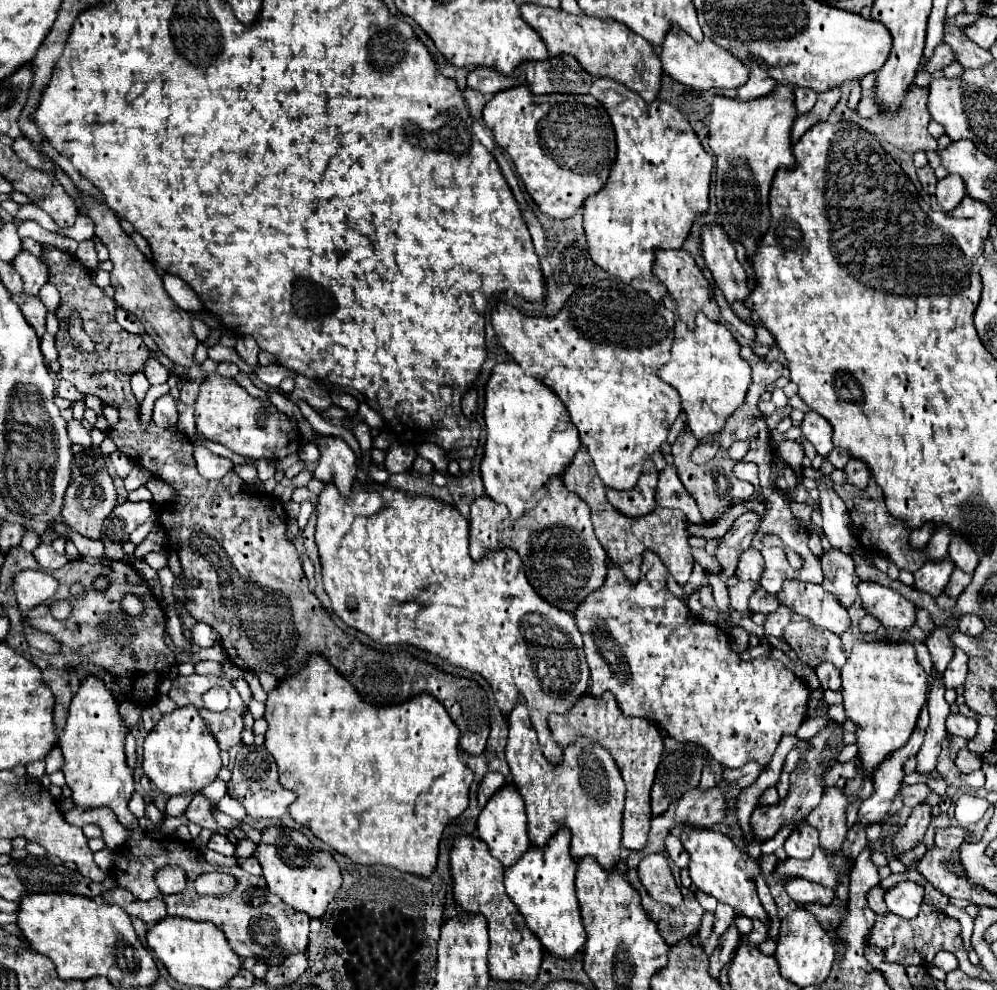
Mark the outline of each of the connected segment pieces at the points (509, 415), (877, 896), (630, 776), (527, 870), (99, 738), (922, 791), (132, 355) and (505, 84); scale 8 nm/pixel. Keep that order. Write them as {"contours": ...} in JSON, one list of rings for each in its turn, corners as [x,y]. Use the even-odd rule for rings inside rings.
{"contours":[[[[515,361],[495,365],[491,379],[485,387],[485,423],[487,423],[487,443],[485,457],[481,461],[481,479],[485,485],[485,495],[495,503],[507,505],[511,519],[523,517],[529,509],[533,509],[539,499],[547,493],[547,485],[551,477],[561,477],[575,453],[581,447],[579,433],[571,419],[567,417],[567,409],[551,389],[541,385],[537,379],[527,377],[523,369]]],[[[879,885],[869,891],[867,901],[869,901],[869,907],[871,907],[873,913],[877,913],[877,915],[887,913],[887,905],[885,905],[885,901],[883,901],[883,889],[881,889]]],[[[605,693],[601,699],[593,699],[591,695],[585,695],[575,703],[575,707],[569,713],[549,715],[549,729],[551,729],[551,737],[561,747],[571,745],[571,741],[575,741],[577,735],[585,735],[591,737],[591,741],[603,745],[611,753],[627,787],[625,813],[623,813],[623,847],[629,851],[643,849],[643,845],[647,843],[647,833],[651,823],[649,793],[663,751],[663,737],[659,729],[647,719],[625,717],[611,693]]],[[[559,829],[545,849],[529,847],[529,851],[511,869],[505,869],[505,891],[509,899],[525,917],[527,927],[541,941],[543,949],[559,959],[575,957],[585,945],[585,929],[575,895],[577,865],[569,855],[569,841],[569,829]]],[[[93,675],[85,677],[83,685],[71,701],[67,725],[59,737],[59,747],[65,757],[65,781],[73,791],[71,799],[75,801],[75,805],[85,809],[107,807],[115,811],[117,821],[133,831],[133,839],[139,839],[143,833],[139,827],[139,819],[127,809],[133,797],[133,771],[125,763],[125,735],[127,727],[119,717],[117,703],[111,691],[107,691],[101,679]]],[[[925,783],[909,785],[901,793],[903,793],[903,801],[905,801],[907,807],[915,807],[919,803],[927,803],[927,805],[935,807],[939,803],[939,795],[935,791],[931,791]]],[[[43,245],[41,259],[43,259],[43,263],[49,269],[51,283],[61,293],[61,303],[59,303],[59,309],[57,309],[57,319],[67,319],[71,315],[71,311],[77,309],[81,313],[83,327],[85,327],[87,335],[97,343],[97,351],[93,355],[77,353],[73,349],[71,341],[69,341],[67,331],[61,327],[57,337],[55,337],[55,343],[57,343],[57,349],[59,349],[59,363],[61,363],[61,371],[57,373],[57,377],[73,383],[85,395],[99,397],[105,405],[137,405],[135,395],[131,391],[129,379],[131,379],[133,373],[143,371],[143,365],[147,363],[147,359],[151,355],[149,347],[143,343],[143,339],[139,335],[127,333],[115,321],[113,299],[109,299],[93,283],[91,273],[77,261],[77,257],[73,257],[71,253],[59,251],[57,247]]],[[[479,67],[469,71],[467,77],[467,87],[475,89],[479,93],[483,93],[485,97],[493,97],[497,91],[505,91],[517,85],[523,85],[523,75],[521,77],[513,77],[513,75],[501,75],[495,69],[487,69],[487,67]]]]}

